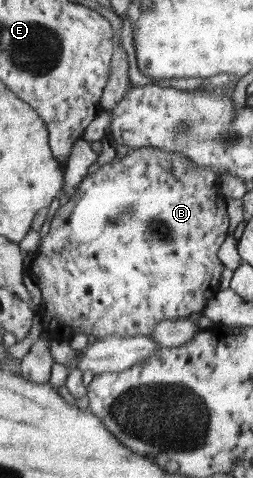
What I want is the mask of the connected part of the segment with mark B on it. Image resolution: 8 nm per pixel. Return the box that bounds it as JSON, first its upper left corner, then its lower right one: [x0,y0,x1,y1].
[29,148,229,341]

